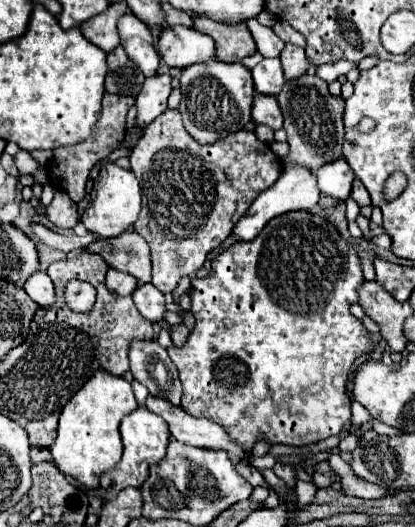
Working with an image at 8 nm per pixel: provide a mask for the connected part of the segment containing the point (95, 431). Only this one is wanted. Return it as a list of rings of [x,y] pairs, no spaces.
[[[96,373],[62,409],[58,421],[58,439],[50,447],[56,467],[76,479],[86,489],[96,489],[100,475],[114,469],[122,457],[122,439],[118,425],[124,415],[136,409],[132,387],[122,377],[110,373]]]

